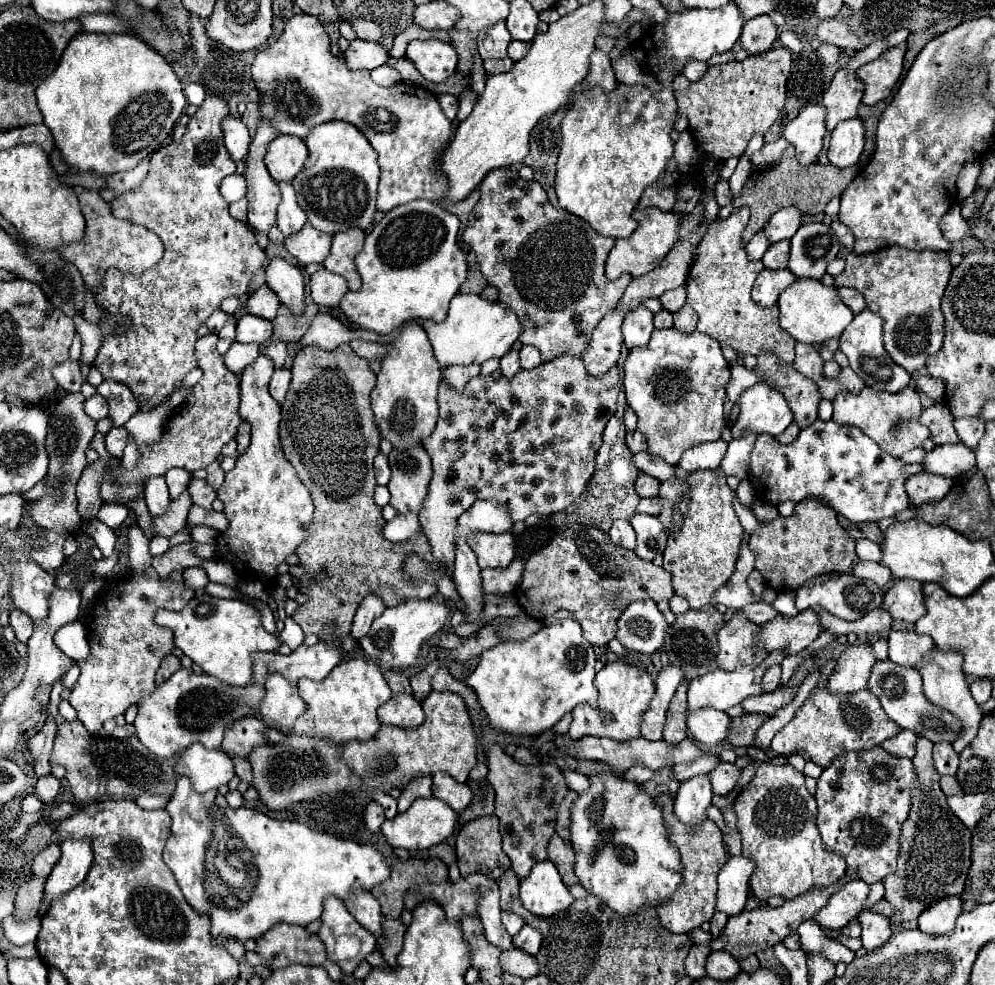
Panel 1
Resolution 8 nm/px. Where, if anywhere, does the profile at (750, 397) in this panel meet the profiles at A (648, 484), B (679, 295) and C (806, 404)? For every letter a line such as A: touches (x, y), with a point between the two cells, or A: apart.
A: apart
B: apart
C: touches (782, 395)

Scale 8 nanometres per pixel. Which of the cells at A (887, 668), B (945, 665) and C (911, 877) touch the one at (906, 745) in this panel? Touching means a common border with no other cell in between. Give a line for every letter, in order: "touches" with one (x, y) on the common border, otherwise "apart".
A: touches (910, 730)
B: apart
C: touches (915, 746)

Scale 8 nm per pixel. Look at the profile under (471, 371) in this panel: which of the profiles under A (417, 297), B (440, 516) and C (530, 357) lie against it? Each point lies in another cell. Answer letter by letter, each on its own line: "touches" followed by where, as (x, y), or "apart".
A: apart
B: touches (453, 387)
C: apart

